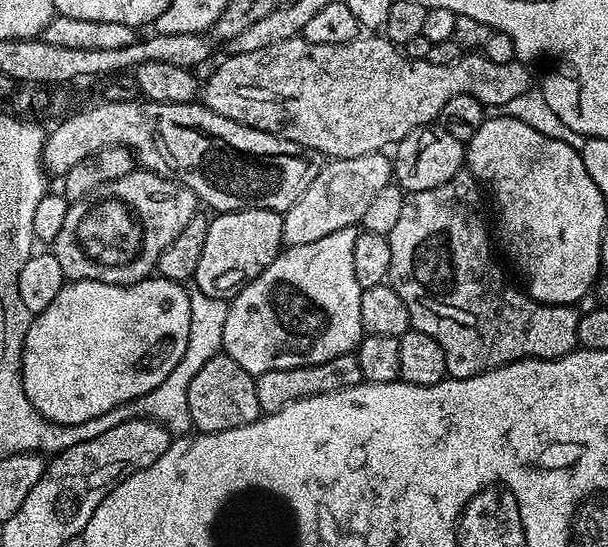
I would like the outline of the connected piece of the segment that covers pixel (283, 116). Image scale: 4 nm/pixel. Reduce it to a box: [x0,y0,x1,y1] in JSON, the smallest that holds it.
[202,36,533,159]

